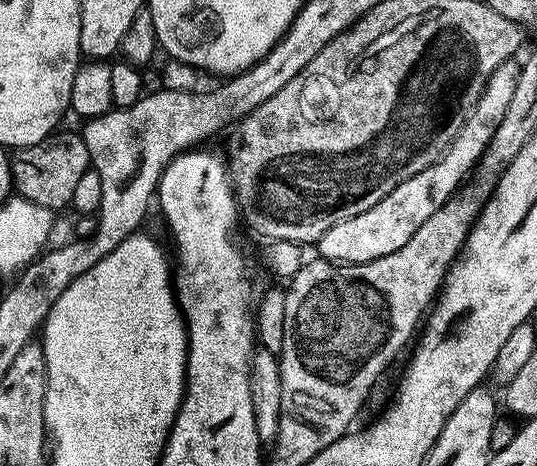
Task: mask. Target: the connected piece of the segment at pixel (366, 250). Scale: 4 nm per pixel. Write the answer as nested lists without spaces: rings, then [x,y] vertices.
[[[513,62],[500,64],[494,70],[485,92],[469,111],[463,130],[459,130],[455,142],[451,142],[440,160],[427,166],[427,170],[419,170],[415,178],[407,178],[407,182],[395,186],[395,190],[391,190],[387,198],[375,202],[371,210],[363,210],[363,214],[355,214],[355,218],[347,218],[331,226],[331,230],[327,230],[315,245],[316,251],[321,251],[318,252],[320,259],[331,260],[334,264],[362,264],[383,258],[383,254],[395,254],[399,246],[404,246],[411,234],[415,234],[415,230],[419,230],[419,226],[423,226],[423,222],[427,222],[427,218],[431,218],[431,214],[435,214],[435,210],[439,210],[439,206],[443,206],[466,183],[465,175],[472,173],[481,163],[481,155],[487,150],[495,130],[499,130],[503,114],[507,114],[517,70],[518,65]]]

